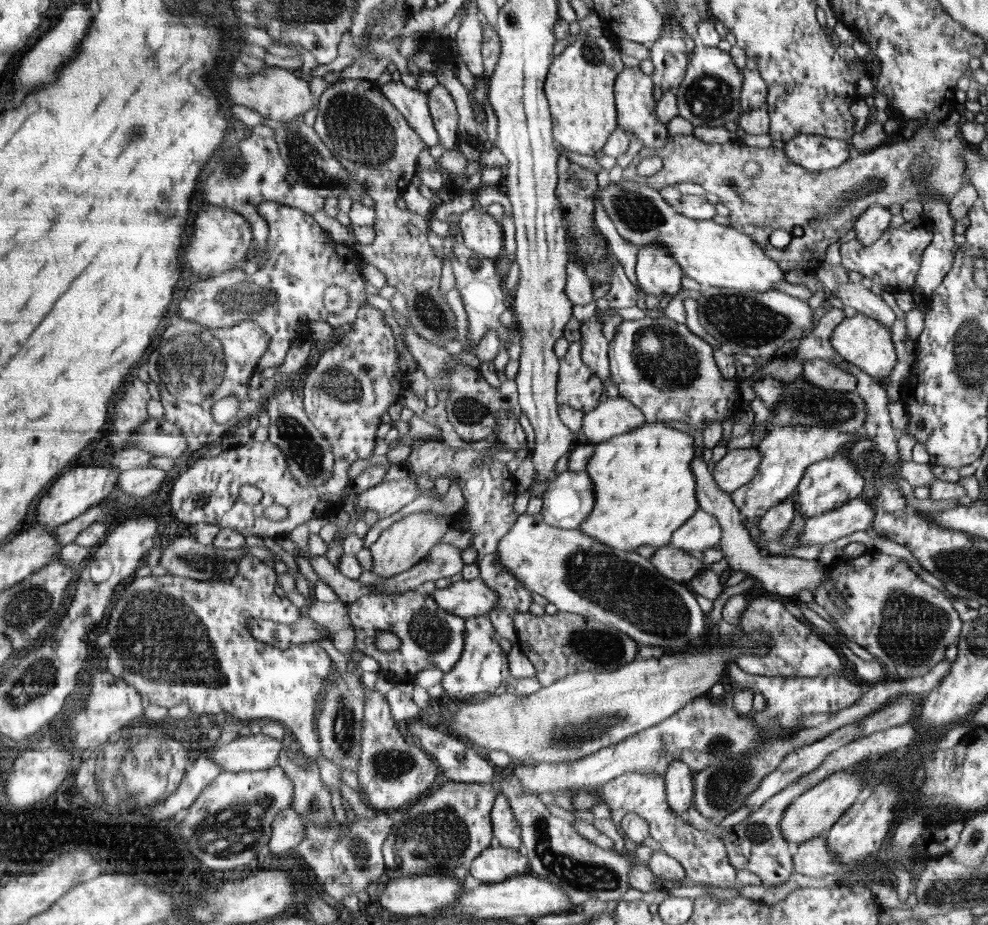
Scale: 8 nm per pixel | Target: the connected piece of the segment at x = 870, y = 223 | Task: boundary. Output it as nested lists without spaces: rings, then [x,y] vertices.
[[[878,204],[870,206],[854,223],[853,228],[857,234],[855,238],[858,238],[862,246],[874,244],[882,236],[882,232],[889,228],[891,216],[890,210],[884,206],[878,206]]]

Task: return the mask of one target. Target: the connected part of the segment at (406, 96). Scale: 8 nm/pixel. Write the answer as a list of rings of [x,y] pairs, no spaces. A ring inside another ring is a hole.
[[[390,81],[380,85],[387,98],[398,107],[400,114],[411,124],[415,134],[430,144],[436,151],[440,150],[439,137],[430,118],[429,107],[424,104],[426,96],[417,89],[408,88],[402,81]]]

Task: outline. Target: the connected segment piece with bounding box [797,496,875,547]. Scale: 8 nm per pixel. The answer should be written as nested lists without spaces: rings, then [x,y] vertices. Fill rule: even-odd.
[[[857,497],[844,507],[810,518],[797,533],[801,546],[822,546],[858,531],[866,531],[875,519],[874,502]]]

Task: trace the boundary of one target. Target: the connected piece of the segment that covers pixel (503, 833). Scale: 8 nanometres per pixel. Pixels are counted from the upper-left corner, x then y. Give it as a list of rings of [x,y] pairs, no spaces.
[[[502,792],[498,793],[498,798],[494,801],[491,810],[491,823],[493,834],[498,838],[499,846],[514,848],[514,850],[524,849],[520,825],[514,817],[510,803]]]

